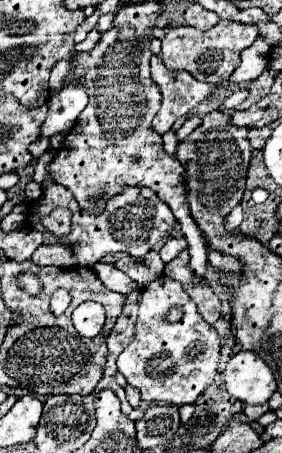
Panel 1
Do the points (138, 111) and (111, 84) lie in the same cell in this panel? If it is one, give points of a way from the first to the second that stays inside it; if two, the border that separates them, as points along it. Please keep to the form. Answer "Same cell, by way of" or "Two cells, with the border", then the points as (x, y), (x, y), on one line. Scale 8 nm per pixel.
Same cell, by way of (123, 98)

